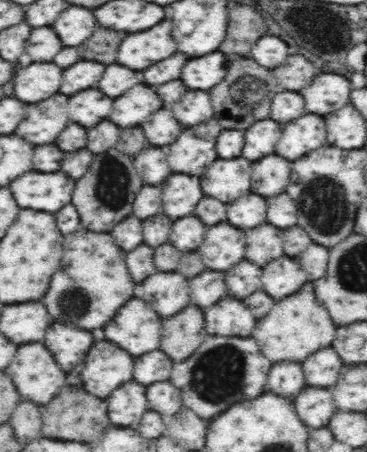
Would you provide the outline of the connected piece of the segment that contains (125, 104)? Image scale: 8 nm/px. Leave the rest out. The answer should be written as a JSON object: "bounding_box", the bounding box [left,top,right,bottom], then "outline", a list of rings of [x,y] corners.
{"bounding_box":[110,85,162,127],"outline":[[[136,85],[122,97],[114,99],[114,111],[110,119],[120,127],[132,127],[144,123],[154,111],[162,107],[162,99],[148,85]]]}

